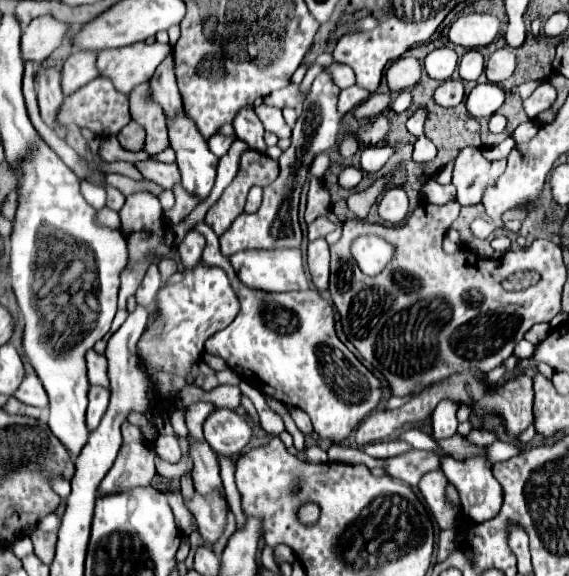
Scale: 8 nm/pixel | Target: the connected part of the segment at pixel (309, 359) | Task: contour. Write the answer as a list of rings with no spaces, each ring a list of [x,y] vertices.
[[[203,220],[197,222],[193,230],[205,236],[201,258],[205,258],[209,266],[221,266],[221,270],[229,274],[233,290],[239,292],[237,300],[241,306],[239,316],[205,342],[205,350],[213,356],[221,356],[243,382],[255,386],[265,396],[307,412],[319,438],[341,444],[359,422],[379,406],[381,382],[337,338],[331,302],[323,300],[315,288],[283,294],[247,288],[235,270],[231,270],[229,258],[219,254],[217,234]]]

